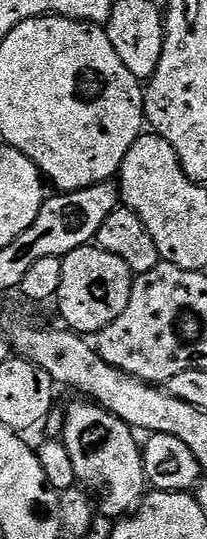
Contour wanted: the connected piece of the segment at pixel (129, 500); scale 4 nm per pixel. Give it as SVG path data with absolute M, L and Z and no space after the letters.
M89 400L79 401L64 411L63 441L67 456L71 456L71 464L75 464L78 483L109 493L102 496L101 506L99 502L100 513L102 510L112 520L120 520L132 514L147 493L138 435L133 427L101 406Z

